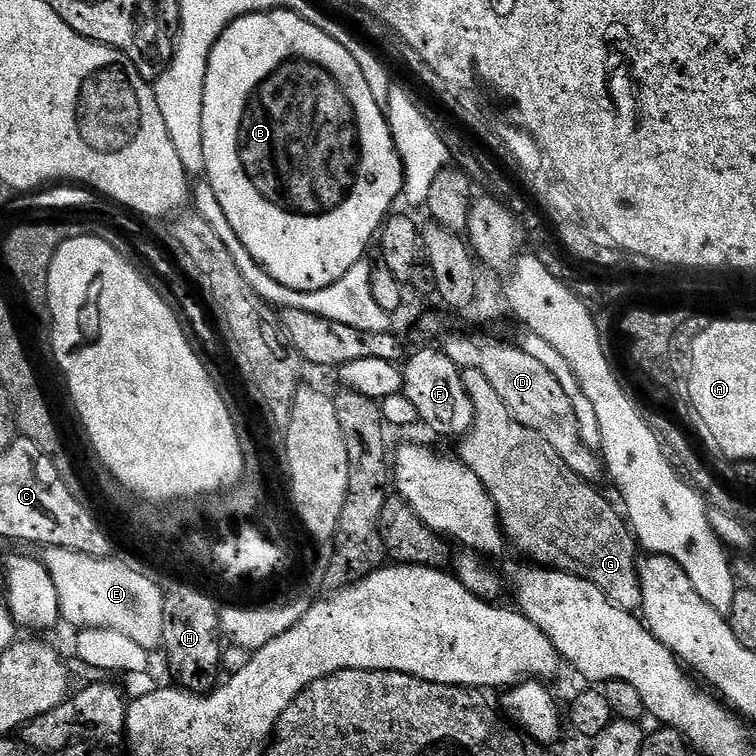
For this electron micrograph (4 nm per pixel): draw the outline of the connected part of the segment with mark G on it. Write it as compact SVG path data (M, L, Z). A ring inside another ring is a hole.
M466 368L462 375L476 418L459 441L458 459L471 472L478 474L482 486L486 486L511 547L513 544L524 555L521 557L537 566L569 572L572 576L594 582L594 586L598 586L598 590L607 594L619 608L635 613L642 602L638 555L636 556L638 541L630 531L625 517L618 508L616 513L615 506L596 489L599 487L595 483L578 478L578 474L574 474L574 470L570 470L570 466L558 458L558 450L554 450L546 438L522 426L512 417L502 398L498 398L498 390L490 386L482 370Z

